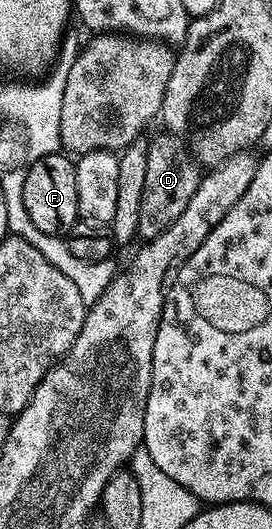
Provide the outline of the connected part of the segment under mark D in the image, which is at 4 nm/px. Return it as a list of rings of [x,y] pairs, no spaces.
[[[162,134],[150,137],[145,162],[145,194],[141,194],[141,218],[138,239],[143,242],[156,240],[162,232],[169,230],[177,218],[189,206],[189,198],[197,194],[201,179],[201,165],[195,159],[184,137]]]

